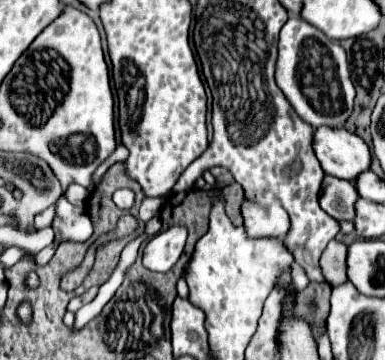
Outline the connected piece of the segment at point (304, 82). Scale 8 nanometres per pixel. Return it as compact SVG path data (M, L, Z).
M289 17L283 25L278 39L275 79L295 113L313 127L343 127L353 111L356 90L351 81L345 49L305 19Z

